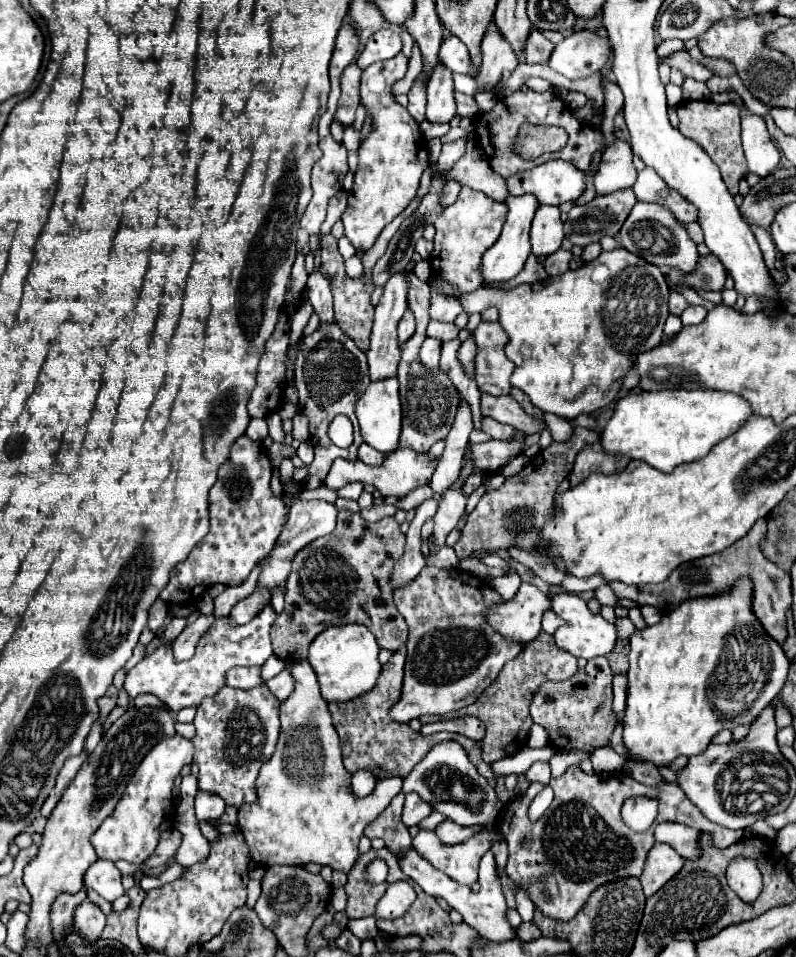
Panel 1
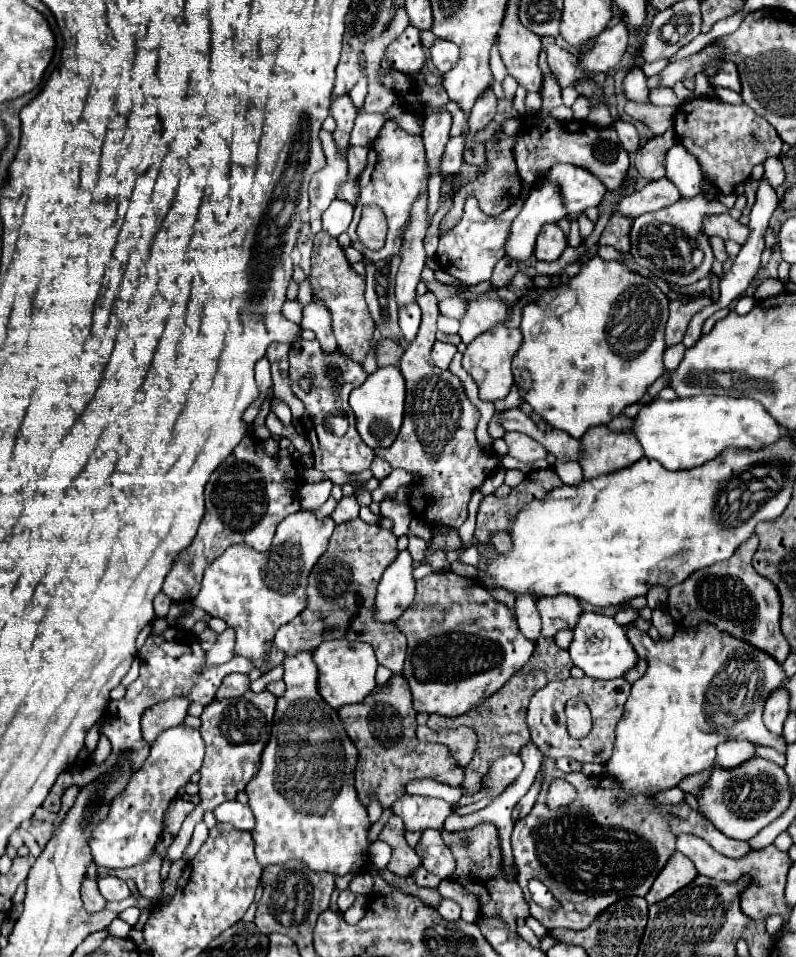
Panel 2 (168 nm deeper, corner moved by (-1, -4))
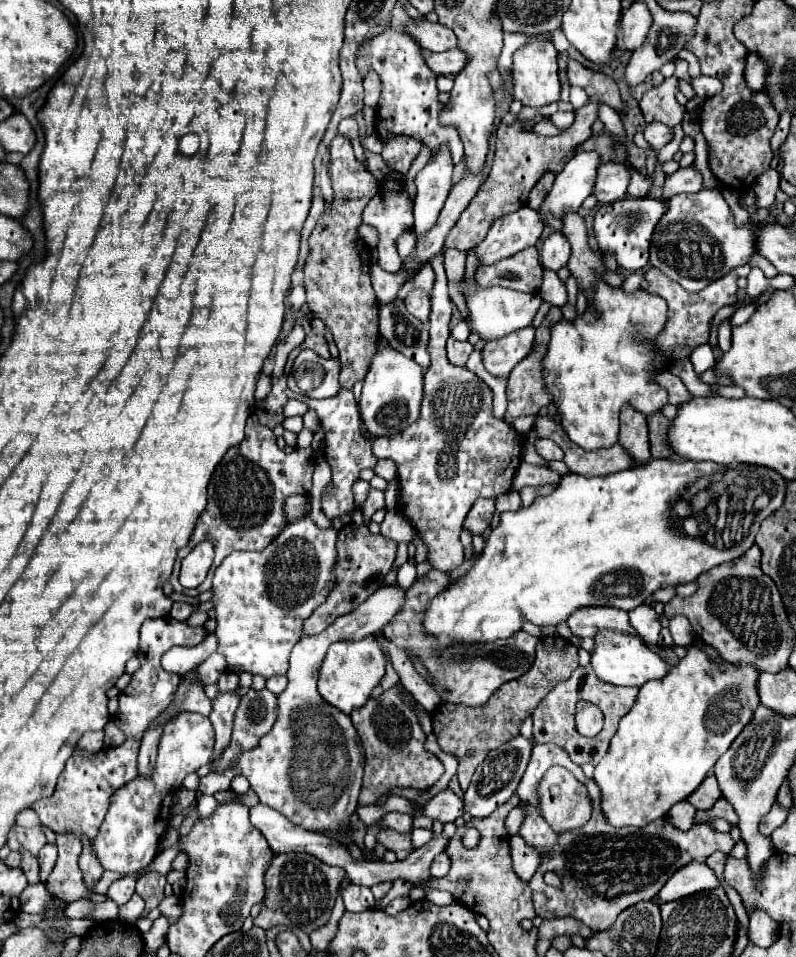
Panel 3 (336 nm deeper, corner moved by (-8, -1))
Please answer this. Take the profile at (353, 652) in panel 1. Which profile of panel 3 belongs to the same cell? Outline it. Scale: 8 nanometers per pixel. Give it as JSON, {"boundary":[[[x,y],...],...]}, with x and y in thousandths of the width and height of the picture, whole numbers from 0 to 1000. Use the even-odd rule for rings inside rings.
{"boundary":[[[460,665],[452,671],[422,671],[407,685],[399,708],[399,723],[415,738],[440,746],[442,742],[460,736],[465,723],[477,715],[482,706],[482,696],[485,688],[480,685],[477,673],[470,669],[470,665]]]}

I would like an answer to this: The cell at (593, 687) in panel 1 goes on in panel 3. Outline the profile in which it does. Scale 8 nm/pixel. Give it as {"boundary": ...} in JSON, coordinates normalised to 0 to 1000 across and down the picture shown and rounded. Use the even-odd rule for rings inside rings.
{"boundary":[[[739,694],[739,696],[729,696],[721,700],[721,704],[716,706],[716,711],[701,715],[691,727],[686,727],[676,740],[668,744],[668,750],[671,750],[671,775],[698,775],[701,780],[706,780],[716,794],[726,800],[741,796],[741,798],[751,798],[759,788],[764,786],[764,780],[766,780],[766,771],[774,767],[776,763],[776,754],[781,748],[786,748],[791,744],[791,740],[796,738],[802,729],[802,719],[781,719],[781,717],[771,717],[771,715],[764,715],[764,713],[756,713],[746,698]],[[726,731],[739,731],[741,736],[751,738],[759,746],[759,761],[751,769],[746,771],[736,771],[736,769],[729,769],[724,765],[724,757],[721,757],[721,738]]]}

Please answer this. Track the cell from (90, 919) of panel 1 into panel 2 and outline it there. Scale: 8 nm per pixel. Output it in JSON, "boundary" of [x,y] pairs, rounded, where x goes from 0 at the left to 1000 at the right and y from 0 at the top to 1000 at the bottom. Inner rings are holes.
{"boundary":[[[107,916],[107,921],[104,921],[102,939],[104,939],[107,952],[114,952],[114,954],[129,952],[132,946],[134,946],[134,941],[129,939],[129,935],[127,935],[124,929],[122,929],[122,921],[117,921],[117,918],[112,918],[112,916]]]}

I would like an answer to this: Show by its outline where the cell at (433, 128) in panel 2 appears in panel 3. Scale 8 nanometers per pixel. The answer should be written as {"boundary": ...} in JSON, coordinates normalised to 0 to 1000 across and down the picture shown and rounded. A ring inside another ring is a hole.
{"boundary":[[[550,157],[550,161],[523,182],[520,186],[525,196],[525,205],[520,211],[523,247],[538,242],[545,236],[568,196],[568,178],[570,173],[565,169],[565,161],[560,161],[560,157]]]}

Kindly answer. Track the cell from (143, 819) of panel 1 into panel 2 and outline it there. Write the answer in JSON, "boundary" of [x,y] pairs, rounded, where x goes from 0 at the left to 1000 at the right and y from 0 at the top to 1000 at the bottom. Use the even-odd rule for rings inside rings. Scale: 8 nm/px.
{"boundary":[[[232,758],[215,760],[195,772],[185,795],[167,808],[160,824],[139,839],[134,856],[112,875],[112,885],[122,906],[165,906],[182,902],[192,893],[195,881],[205,870],[205,852],[222,833],[222,827],[237,818],[245,806],[250,806],[255,781],[250,764]]]}

